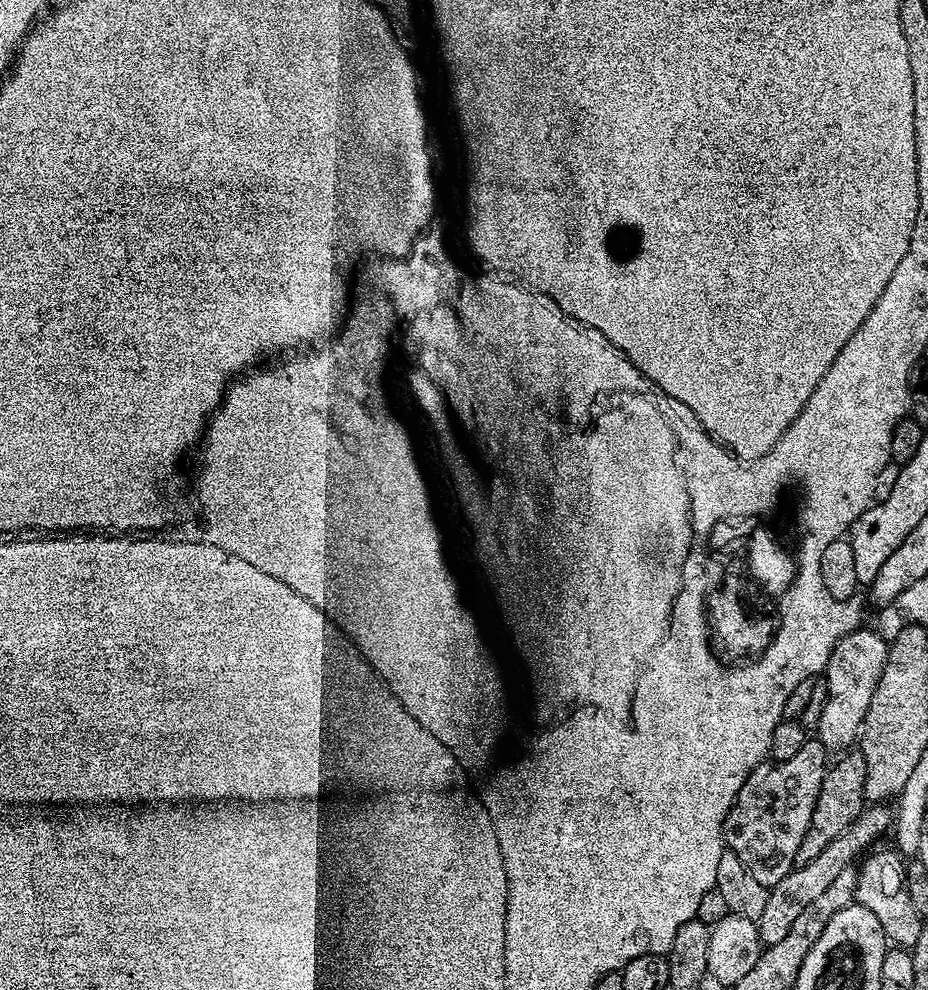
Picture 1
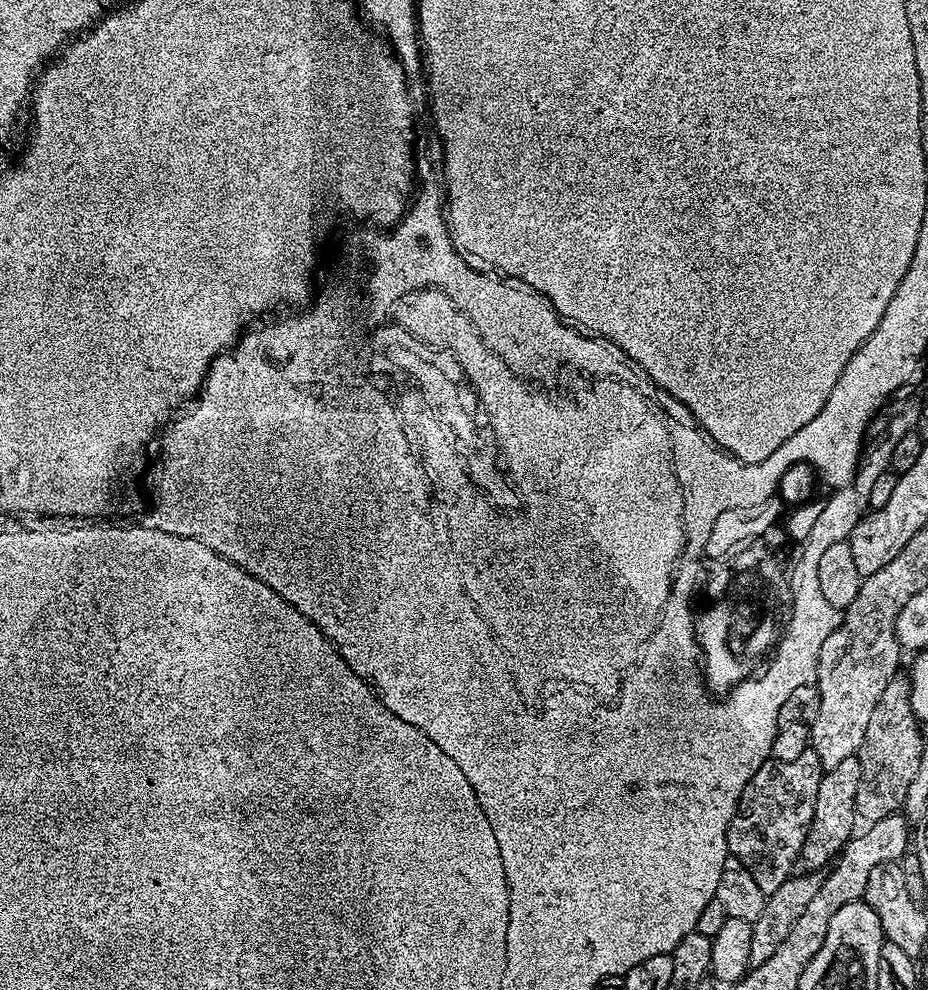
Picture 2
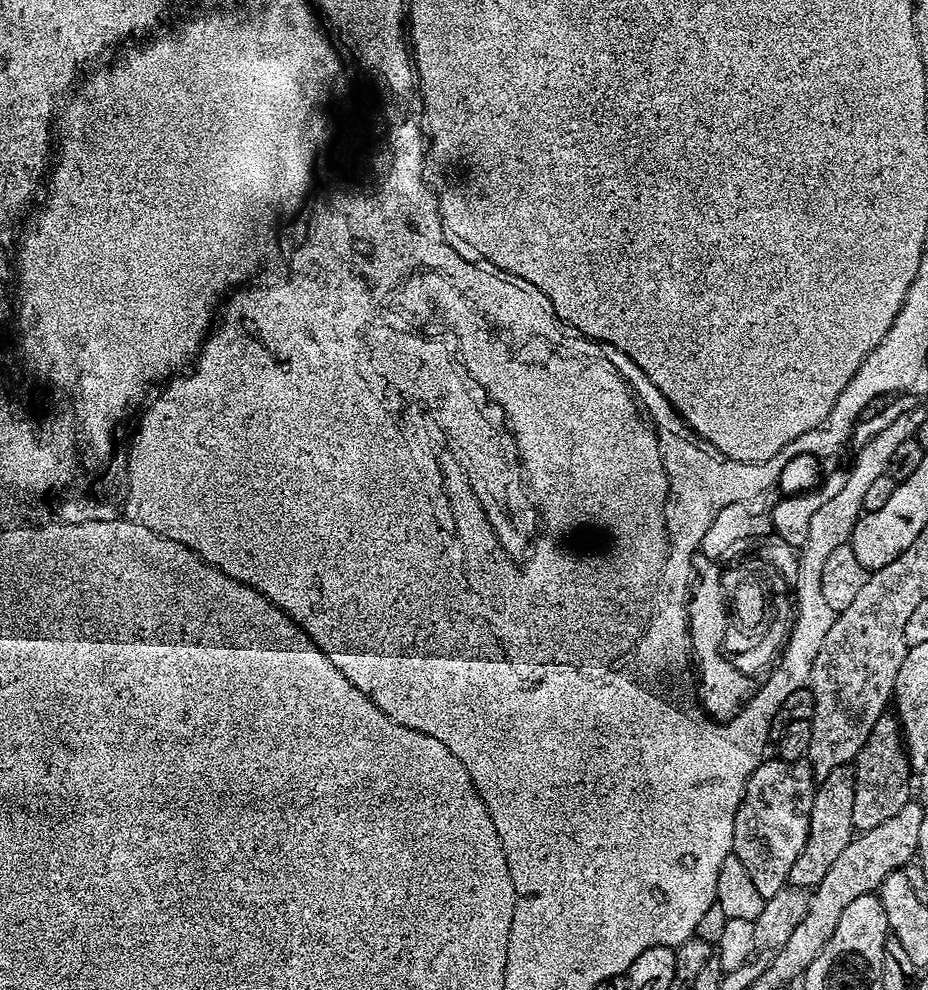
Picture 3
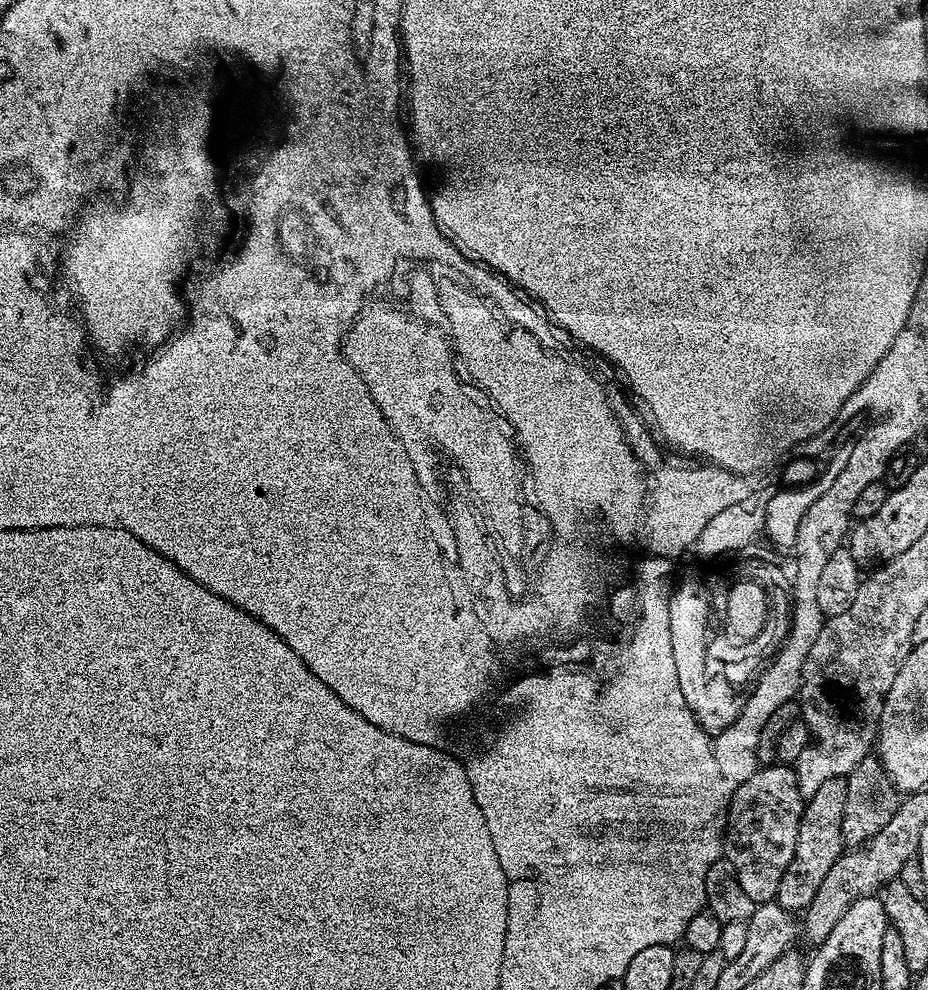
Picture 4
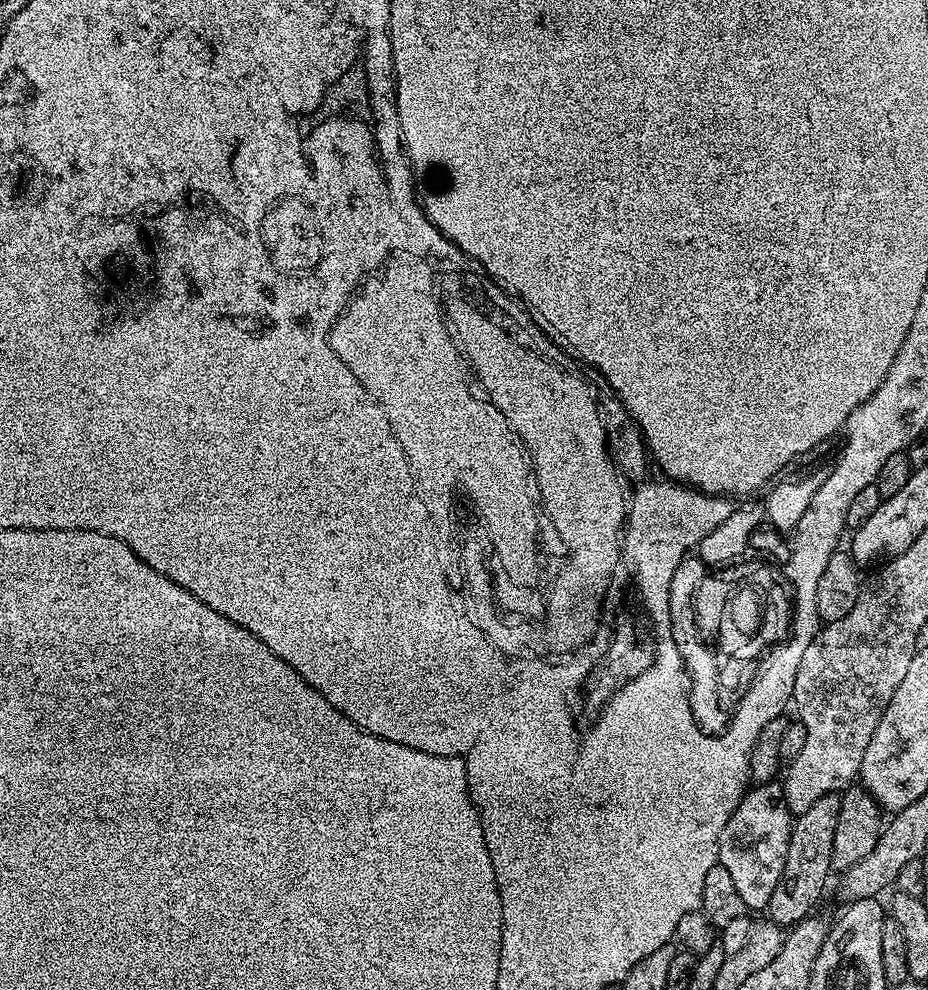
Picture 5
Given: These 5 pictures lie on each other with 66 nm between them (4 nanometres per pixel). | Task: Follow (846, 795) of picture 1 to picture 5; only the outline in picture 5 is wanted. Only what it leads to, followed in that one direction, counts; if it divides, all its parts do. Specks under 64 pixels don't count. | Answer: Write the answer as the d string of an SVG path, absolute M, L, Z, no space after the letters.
M833 794L818 798L818 802L810 806L810 810L795 817L786 854L786 866L782 870L778 886L774 886L774 894L770 894L766 909L767 919L773 920L785 930L813 915L815 908L812 907L819 902L820 895L828 884L828 875L833 875L834 825L838 823L839 809L840 796Z

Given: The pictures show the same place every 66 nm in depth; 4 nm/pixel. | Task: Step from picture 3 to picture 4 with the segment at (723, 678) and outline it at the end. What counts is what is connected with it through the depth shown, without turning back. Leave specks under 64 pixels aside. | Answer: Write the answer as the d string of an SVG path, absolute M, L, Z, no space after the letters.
M686 582L685 587L671 602L668 617L674 646L673 667L678 672L678 680L684 680L681 690L683 698L686 699L685 707L690 719L696 722L698 730L727 734L735 723L745 716L750 702L742 698L728 682L712 682L704 676L704 636L700 636L700 632L688 632L688 628L706 627L700 624L700 616L704 616L704 612L712 612L716 599L716 596L696 596L692 593L691 582Z

